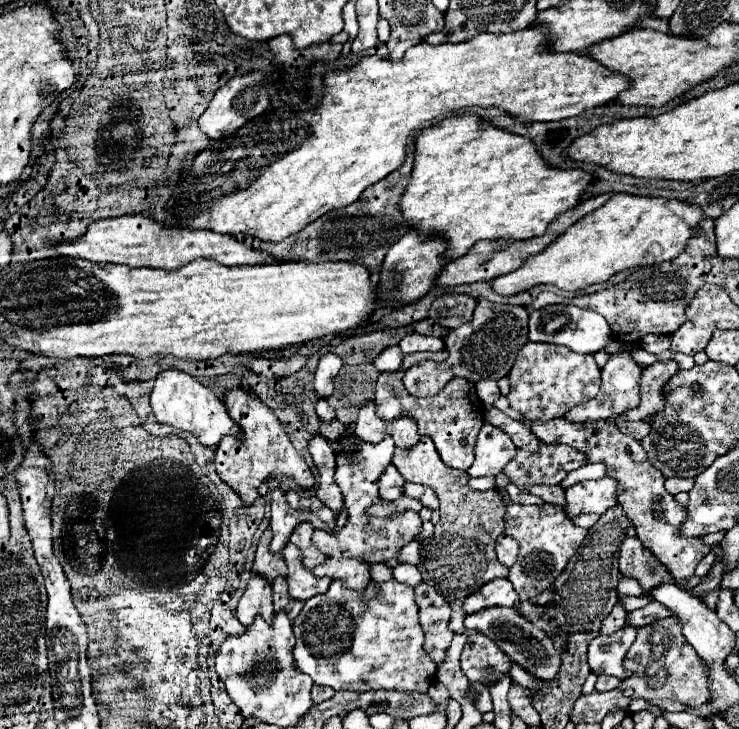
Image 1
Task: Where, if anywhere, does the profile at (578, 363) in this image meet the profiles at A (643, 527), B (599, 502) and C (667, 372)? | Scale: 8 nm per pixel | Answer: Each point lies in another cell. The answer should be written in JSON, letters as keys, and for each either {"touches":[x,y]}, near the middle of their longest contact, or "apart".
{"A":{"touches":[547,422]},"B":"apart","C":"apart"}

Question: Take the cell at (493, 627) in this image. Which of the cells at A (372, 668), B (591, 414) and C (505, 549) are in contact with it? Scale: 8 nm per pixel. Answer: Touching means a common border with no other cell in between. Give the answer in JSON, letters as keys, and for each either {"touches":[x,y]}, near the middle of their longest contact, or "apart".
{"A":"apart","B":"apart","C":"apart"}

